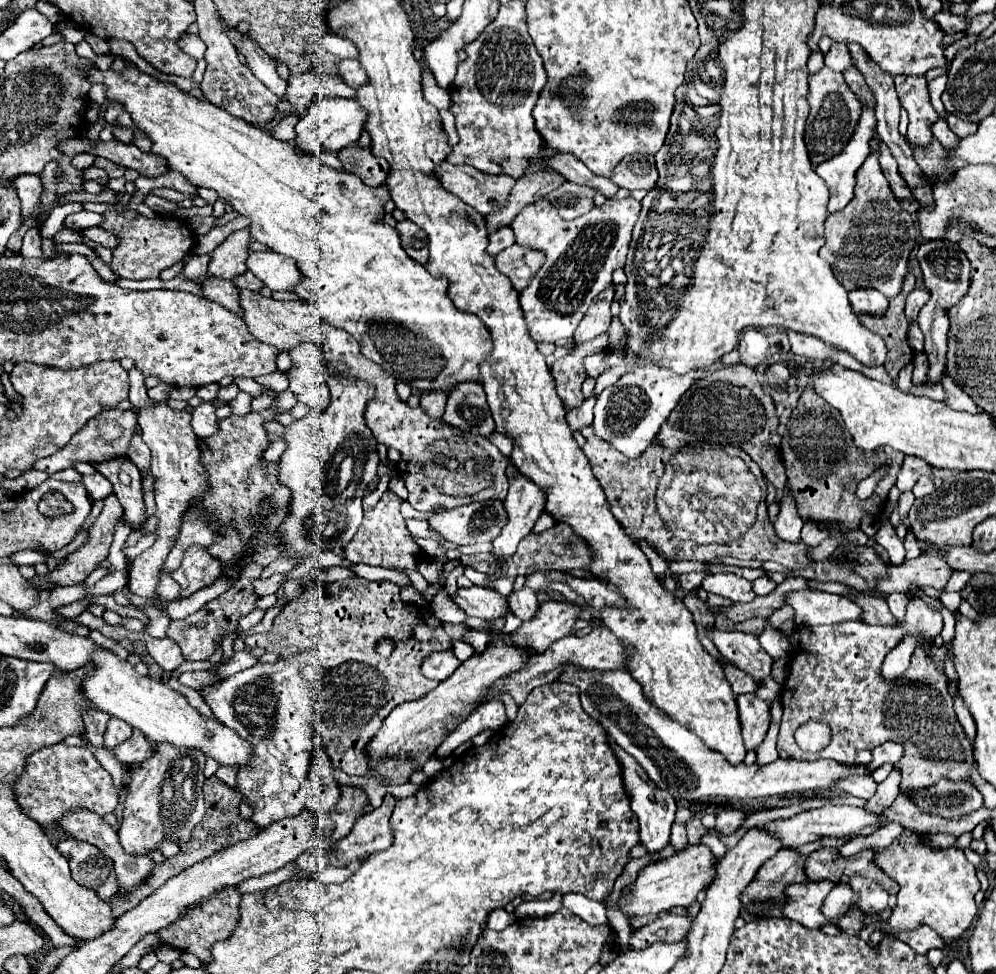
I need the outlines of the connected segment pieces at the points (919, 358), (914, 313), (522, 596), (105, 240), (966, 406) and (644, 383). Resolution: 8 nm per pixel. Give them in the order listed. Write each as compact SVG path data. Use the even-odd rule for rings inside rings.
M920 352L920 354L916 354L914 356L914 384L918 384L918 382L922 382L924 378L926 378L926 368L928 368L928 356L924 354L924 352Z
M916 288L916 290L907 297L905 302L905 315L910 322L918 318L920 308L928 302L928 298L930 298L928 290L922 290L922 288Z
M520 588L518 592L512 592L508 596L508 600L510 600L512 614L516 614L520 620L534 620L536 618L540 604L538 604L536 594L530 592L528 588Z
M92 226L92 228L84 228L80 230L82 234L82 240L84 242L94 242L98 246L104 246L104 248L116 248L118 246L118 236L102 226Z
M948 376L946 380L942 380L942 386L946 388L948 396L946 402L954 408L954 410L966 410L966 412L980 412L980 408L974 404L974 400L970 400L970 396L966 396Z
M648 362L644 366L626 372L614 386L600 392L596 406L594 406L594 432L596 436L610 442L612 448L624 452L626 456L634 458L640 456L646 446L656 438L662 422L668 414L676 408L682 394L692 386L694 374L698 368L690 370L688 374L674 374L670 368L662 368L658 362Z

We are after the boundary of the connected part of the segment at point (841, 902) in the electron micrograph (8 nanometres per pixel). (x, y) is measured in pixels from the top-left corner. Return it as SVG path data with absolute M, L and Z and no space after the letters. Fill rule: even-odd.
M836 884L836 888L830 892L830 896L826 898L826 904L822 906L822 912L828 916L830 922L838 922L850 906L858 906L856 904L856 896L852 892L852 888L848 884Z

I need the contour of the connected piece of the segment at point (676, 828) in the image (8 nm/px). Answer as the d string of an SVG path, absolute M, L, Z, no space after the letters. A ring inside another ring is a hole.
M674 822L672 824L672 838L670 838L670 844L676 848L676 850L684 850L688 846L688 838L686 838L686 824L684 822Z

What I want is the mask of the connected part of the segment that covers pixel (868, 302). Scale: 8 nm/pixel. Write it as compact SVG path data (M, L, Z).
M860 288L860 290L852 290L848 296L850 296L852 310L854 310L856 314L872 314L872 316L880 316L880 314L888 308L888 298L882 296L882 292L878 292L876 288Z

